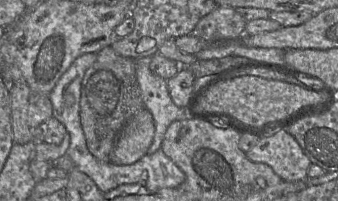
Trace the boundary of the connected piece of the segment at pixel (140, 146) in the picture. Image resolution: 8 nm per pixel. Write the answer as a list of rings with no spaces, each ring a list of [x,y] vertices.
[[[144,107],[124,126],[110,155],[110,163],[132,164],[145,156],[155,133],[155,124],[150,111]]]

